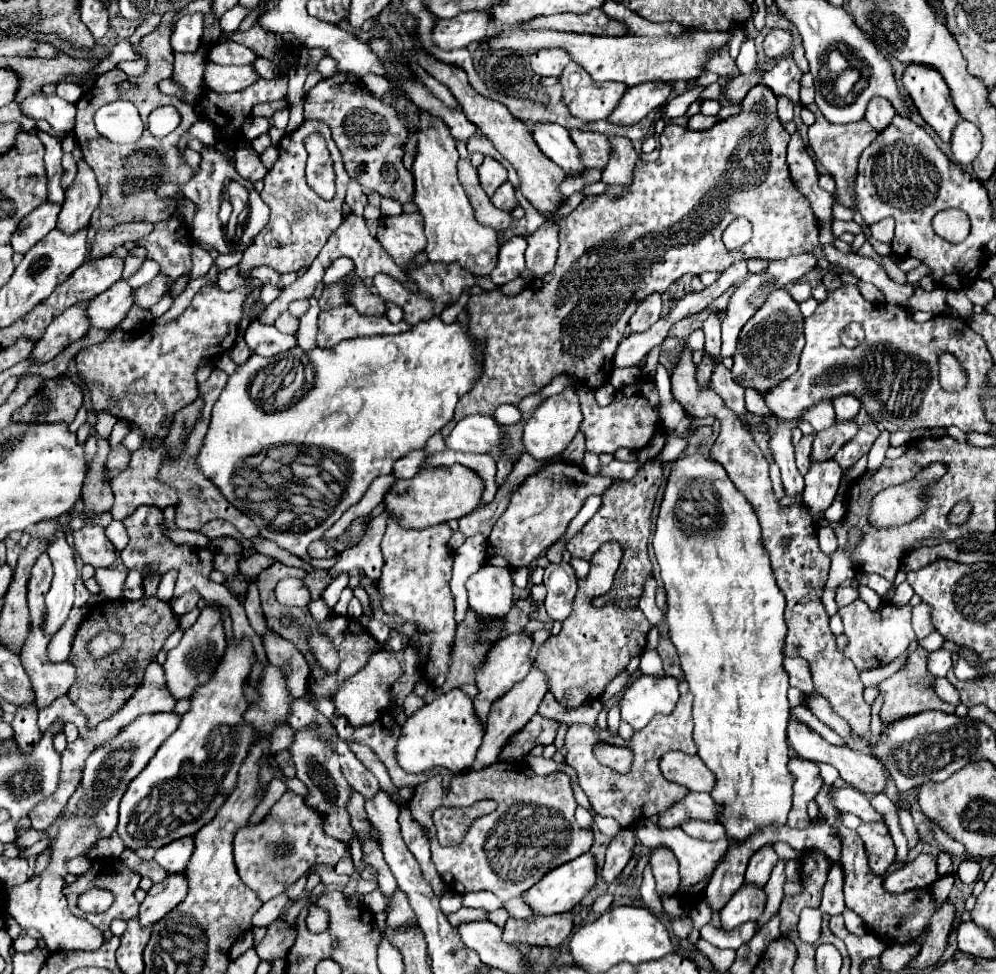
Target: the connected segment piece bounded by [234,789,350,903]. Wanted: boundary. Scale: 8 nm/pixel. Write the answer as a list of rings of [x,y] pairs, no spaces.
[[[286,791],[272,811],[256,825],[238,829],[234,837],[234,863],[240,879],[260,897],[262,903],[284,893],[314,865],[338,865],[340,859],[350,857],[350,845],[336,841],[324,833],[322,817],[310,809],[300,795]]]

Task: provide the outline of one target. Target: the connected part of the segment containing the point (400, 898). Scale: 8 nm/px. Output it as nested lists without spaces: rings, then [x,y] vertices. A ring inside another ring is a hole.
[[[396,889],[394,895],[388,899],[388,925],[416,925],[416,915],[408,905],[408,897],[404,897],[402,889]]]

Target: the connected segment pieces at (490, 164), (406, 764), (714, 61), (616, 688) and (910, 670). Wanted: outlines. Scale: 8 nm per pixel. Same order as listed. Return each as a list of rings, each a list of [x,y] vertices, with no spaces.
[[[486,157],[484,163],[478,167],[478,177],[480,177],[482,189],[488,193],[488,197],[492,197],[494,191],[508,179],[508,173],[496,159]]]
[[[452,689],[408,717],[396,743],[398,763],[410,773],[420,773],[434,767],[446,767],[452,773],[464,773],[472,767],[484,733],[484,721],[476,717],[472,699],[462,689]]]
[[[728,49],[720,51],[718,55],[714,55],[710,61],[708,61],[708,71],[716,73],[716,75],[740,75],[738,67],[736,67],[736,61],[730,57]]]
[[[624,670],[619,675],[617,675],[607,686],[601,697],[604,701],[610,700],[620,691],[622,691],[626,686],[630,676]]]
[[[918,647],[908,657],[908,663],[902,669],[878,685],[880,695],[884,699],[882,709],[880,709],[880,721],[884,725],[890,725],[892,721],[898,721],[900,717],[912,717],[912,715],[916,715],[920,711],[930,711],[930,709],[944,711],[944,713],[954,713],[956,707],[950,705],[950,703],[946,703],[946,701],[942,701],[936,695],[936,691],[934,691],[936,677],[932,677],[932,673],[928,673],[926,663],[928,663],[928,651],[924,647]]]

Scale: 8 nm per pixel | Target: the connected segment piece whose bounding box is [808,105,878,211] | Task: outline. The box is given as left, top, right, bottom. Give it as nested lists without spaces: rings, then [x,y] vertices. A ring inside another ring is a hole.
[[[810,105],[808,107],[814,115],[816,115],[816,121],[814,125],[808,127],[808,143],[816,155],[816,159],[820,161],[820,165],[834,177],[836,184],[836,201],[842,203],[844,207],[850,207],[852,211],[856,211],[856,196],[854,193],[854,184],[856,177],[856,165],[860,159],[860,153],[864,151],[864,147],[868,143],[874,141],[874,137],[878,135],[870,125],[868,121],[858,121],[858,123],[846,123],[846,125],[834,125],[830,123],[816,105]]]

